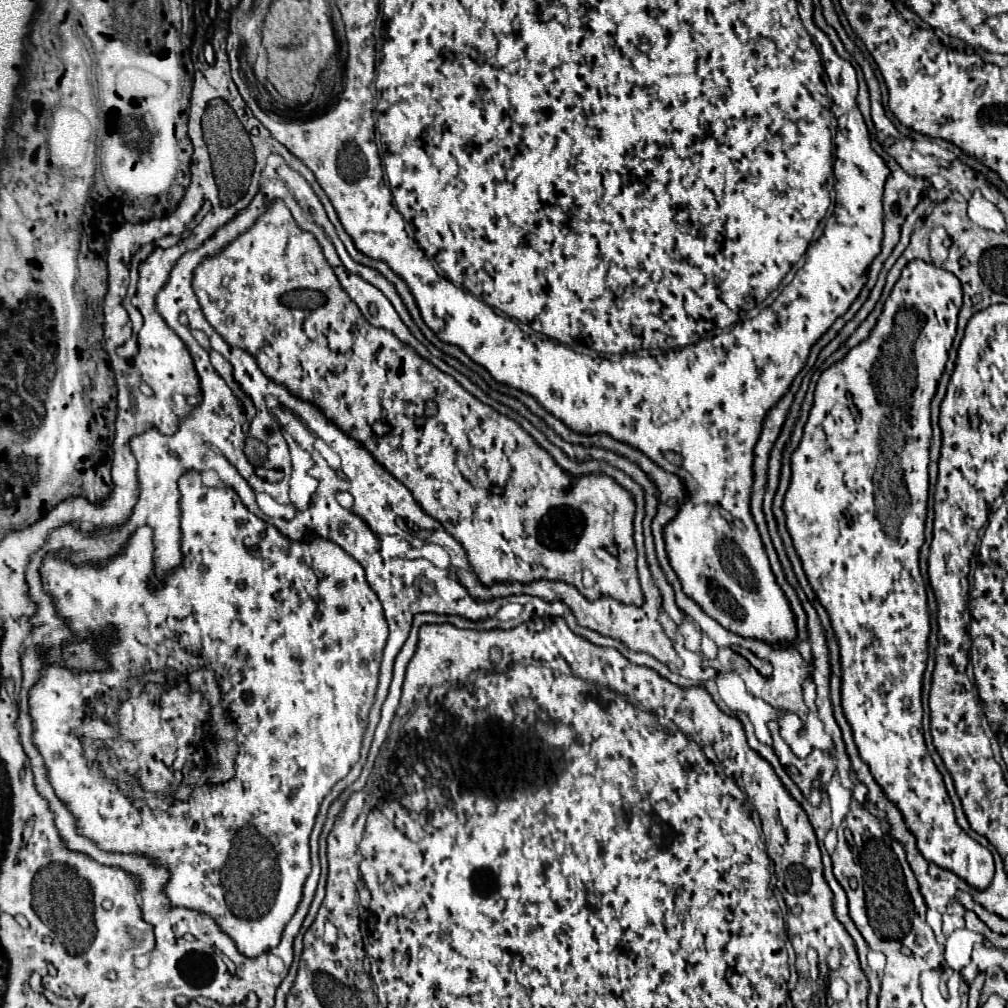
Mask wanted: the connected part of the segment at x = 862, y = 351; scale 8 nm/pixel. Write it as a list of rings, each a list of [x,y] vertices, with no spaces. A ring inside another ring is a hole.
[[[921,259],[911,261],[911,265],[907,265],[901,271],[899,281],[895,283],[889,299],[885,301],[885,313],[879,315],[877,325],[873,327],[873,331],[869,333],[869,337],[865,341],[861,341],[857,347],[853,347],[841,361],[833,363],[829,369],[825,369],[817,381],[815,387],[815,401],[813,407],[809,411],[809,419],[805,423],[803,429],[803,437],[799,447],[793,451],[791,455],[791,483],[789,489],[785,493],[783,499],[783,513],[787,519],[787,531],[793,539],[793,547],[801,559],[803,571],[819,599],[819,603],[823,605],[823,609],[829,613],[831,619],[831,627],[835,631],[837,643],[839,643],[839,663],[841,663],[841,707],[845,713],[845,719],[849,721],[851,729],[853,729],[853,739],[855,745],[859,749],[859,757],[869,765],[871,775],[875,777],[875,781],[879,783],[879,787],[883,789],[885,797],[897,805],[897,809],[901,811],[907,829],[915,835],[917,839],[917,849],[921,851],[921,855],[927,861],[933,861],[935,865],[953,871],[957,877],[961,877],[963,881],[967,881],[971,887],[975,889],[987,889],[995,867],[993,867],[993,857],[991,851],[987,851],[983,845],[979,845],[975,839],[971,839],[955,821],[955,813],[953,813],[953,805],[951,799],[945,791],[943,785],[943,777],[937,771],[925,741],[923,741],[923,729],[921,729],[921,717],[923,717],[923,707],[921,707],[921,681],[923,681],[923,673],[927,667],[927,639],[929,639],[929,609],[927,609],[927,593],[926,586],[923,583],[919,568],[919,552],[921,545],[925,543],[925,519],[927,519],[927,499],[929,499],[929,445],[931,445],[931,399],[937,391],[937,383],[945,371],[945,363],[947,363],[947,353],[953,345],[953,337],[955,337],[955,329],[957,329],[957,313],[961,309],[961,283],[959,279],[941,269],[935,267],[933,263],[925,263]],[[915,309],[917,313],[917,321],[925,321],[925,325],[919,331],[919,337],[913,345],[913,359],[915,359],[915,379],[905,379],[905,313]],[[905,401],[905,409],[909,419],[893,419],[893,405],[895,403],[903,403]]]

